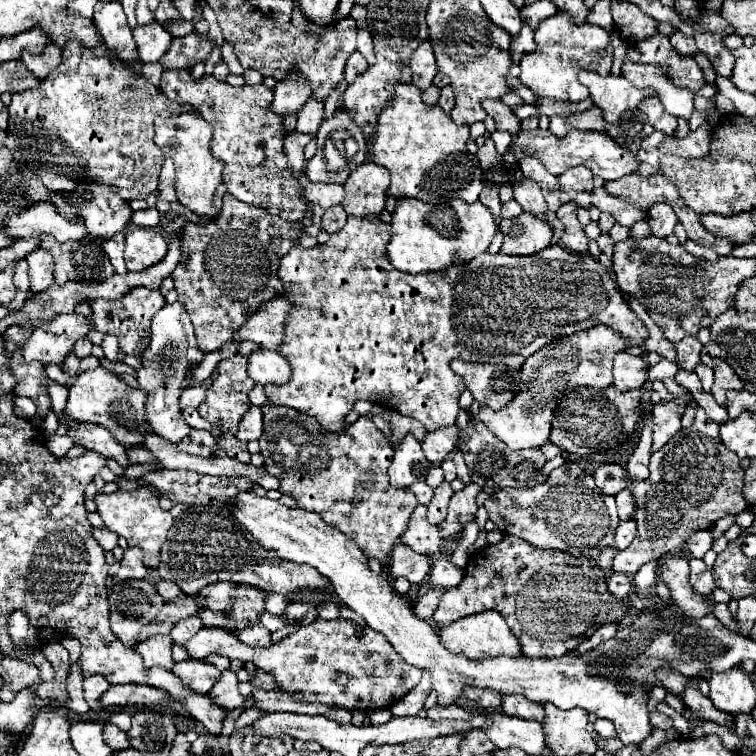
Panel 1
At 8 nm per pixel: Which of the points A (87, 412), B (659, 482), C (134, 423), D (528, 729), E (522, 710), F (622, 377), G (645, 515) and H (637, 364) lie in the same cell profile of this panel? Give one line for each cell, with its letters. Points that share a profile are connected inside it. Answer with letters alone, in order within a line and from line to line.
A C
B G
D
E
F H

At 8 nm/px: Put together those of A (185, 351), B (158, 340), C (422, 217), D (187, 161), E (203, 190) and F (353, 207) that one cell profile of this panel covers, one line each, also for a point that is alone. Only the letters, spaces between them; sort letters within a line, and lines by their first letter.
A B
C
D E
F

